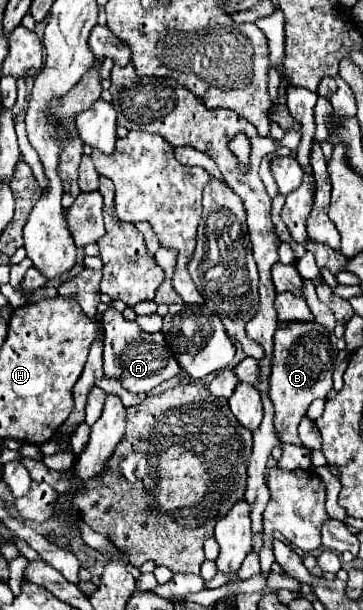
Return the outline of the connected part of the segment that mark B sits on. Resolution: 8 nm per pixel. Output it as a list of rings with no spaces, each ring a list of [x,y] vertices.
[[[288,324],[274,334],[274,364],[270,374],[270,400],[274,404],[274,428],[282,444],[302,446],[298,438],[298,424],[306,408],[316,398],[326,398],[332,390],[332,372],[338,348],[336,336],[328,334],[320,324]]]

